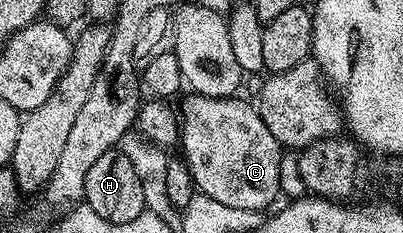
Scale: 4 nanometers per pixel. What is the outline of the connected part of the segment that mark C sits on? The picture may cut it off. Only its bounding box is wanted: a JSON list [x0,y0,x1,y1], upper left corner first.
[178,94,282,213]

